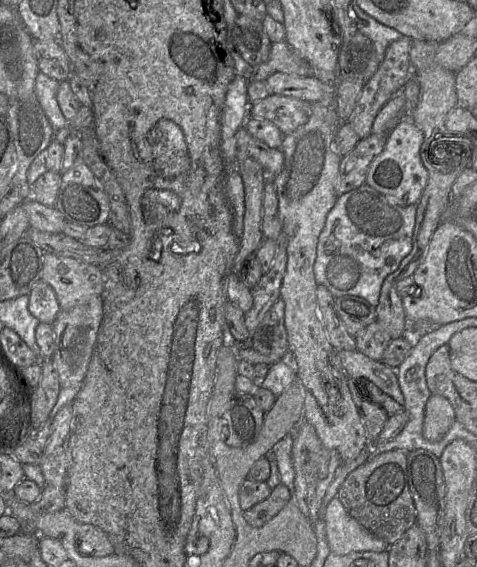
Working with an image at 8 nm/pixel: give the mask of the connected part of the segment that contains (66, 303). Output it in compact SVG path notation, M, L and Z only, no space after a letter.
M44 253L41 280L54 289L61 310L86 304L103 292L98 266L53 253Z

